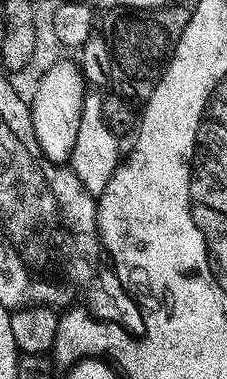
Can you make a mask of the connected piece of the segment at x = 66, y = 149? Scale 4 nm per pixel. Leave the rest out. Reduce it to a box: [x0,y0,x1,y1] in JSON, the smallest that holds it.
[30,59,88,164]

